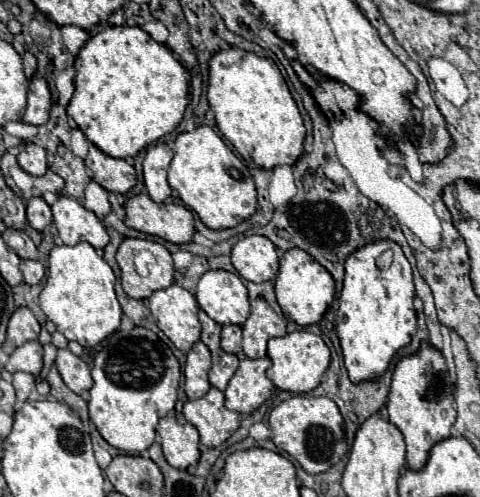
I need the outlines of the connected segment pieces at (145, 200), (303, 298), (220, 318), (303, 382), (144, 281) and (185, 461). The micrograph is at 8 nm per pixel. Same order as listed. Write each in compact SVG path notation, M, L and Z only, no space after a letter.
M138 194L124 204L124 224L144 234L160 236L172 244L188 244L194 234L192 212L182 204L156 204L150 196Z
M292 248L280 256L280 272L274 282L274 288L276 300L284 316L300 326L316 324L334 300L334 278L324 266L320 266L310 254L306 254L300 248Z
M226 270L206 272L196 288L198 306L218 324L244 324L250 316L248 290L240 276Z
M296 330L282 338L270 338L268 340L268 358L272 360L272 366L268 370L268 378L280 388L288 392L312 392L326 374L330 366L330 350L324 344L324 340L308 330Z
M124 238L124 242L118 248L116 262L118 262L120 270L122 270L122 274L120 274L122 288L124 288L124 292L130 298L144 300L152 292L162 290L162 288L168 288L170 284L174 284L174 264L172 264L172 256L170 256L170 252L162 244L158 244L154 240Z
M166 416L158 422L158 434L162 440L164 458L174 468L196 466L200 458L200 436L190 422L182 422L178 416Z

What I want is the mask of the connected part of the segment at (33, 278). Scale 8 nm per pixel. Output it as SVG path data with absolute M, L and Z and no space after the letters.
M22 260L20 270L24 274L24 282L30 286L42 282L42 278L44 278L44 266L38 260Z

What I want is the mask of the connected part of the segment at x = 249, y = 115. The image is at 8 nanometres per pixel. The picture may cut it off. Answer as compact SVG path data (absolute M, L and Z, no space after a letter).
M236 46L216 52L210 60L208 102L214 110L218 130L244 160L250 158L266 170L298 162L306 128L284 76L272 60Z

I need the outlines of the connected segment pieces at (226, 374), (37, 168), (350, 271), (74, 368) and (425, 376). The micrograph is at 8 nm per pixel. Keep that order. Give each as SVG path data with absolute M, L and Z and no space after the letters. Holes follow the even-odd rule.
M216 350L212 354L212 368L210 368L210 374L208 374L210 376L210 384L214 388L218 388L218 390L224 390L226 384L228 384L228 380L236 372L238 364L240 364L238 356L228 354L224 350Z
M24 142L24 144L20 144L18 164L20 164L22 170L26 170L32 176L44 176L44 172L48 170L46 150L42 146L38 146L38 144Z
M380 240L380 242L368 242L368 246L360 246L360 250L354 250L346 262L344 262L344 286L338 302L338 312L336 312L336 332L340 338L342 354L344 354L344 364L350 374L352 382L362 382L362 380L374 380L392 362L394 354L406 346L416 332L416 310L414 310L414 282L412 282L412 268L402 252L402 248L396 242ZM384 250L394 252L394 260L390 268L378 268L376 260Z
M68 348L58 350L56 368L58 368L64 384L76 394L80 394L82 390L90 390L94 384L88 364L84 360L80 360L78 356L74 356Z
M422 342L414 354L402 356L396 362L386 412L390 422L394 422L404 434L408 468L420 470L428 458L428 450L436 442L450 436L450 428L456 420L454 388L456 386L448 378L448 364L444 354L430 342Z

